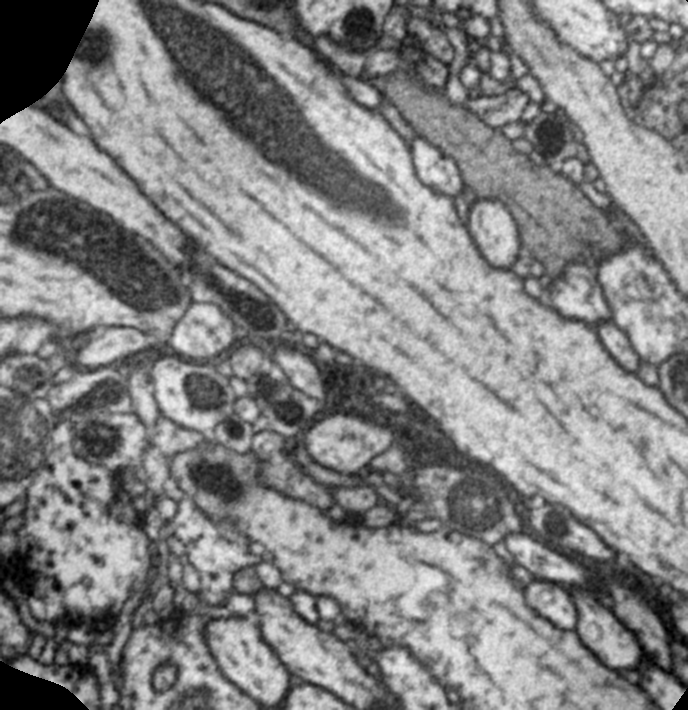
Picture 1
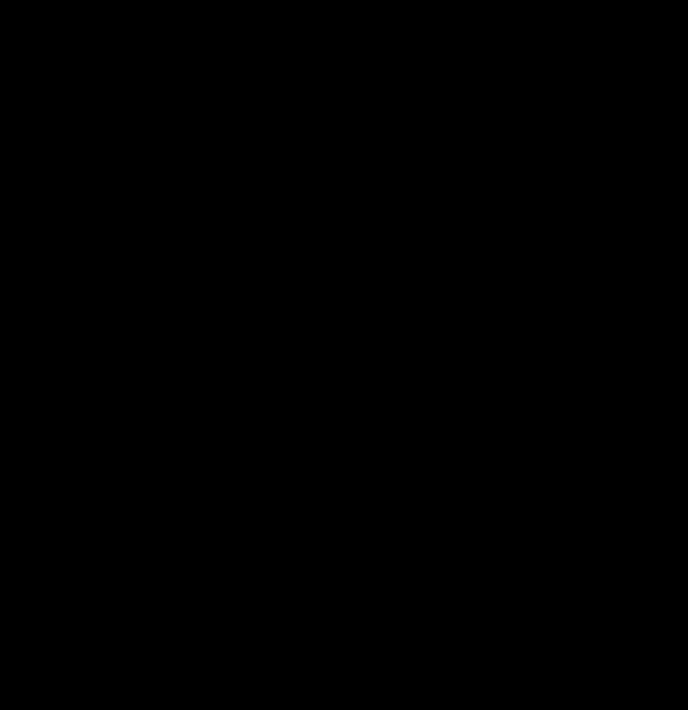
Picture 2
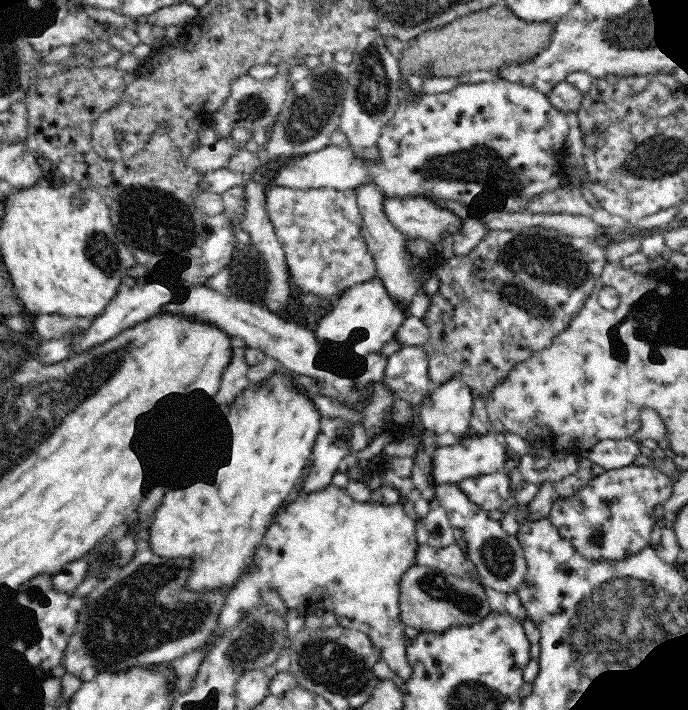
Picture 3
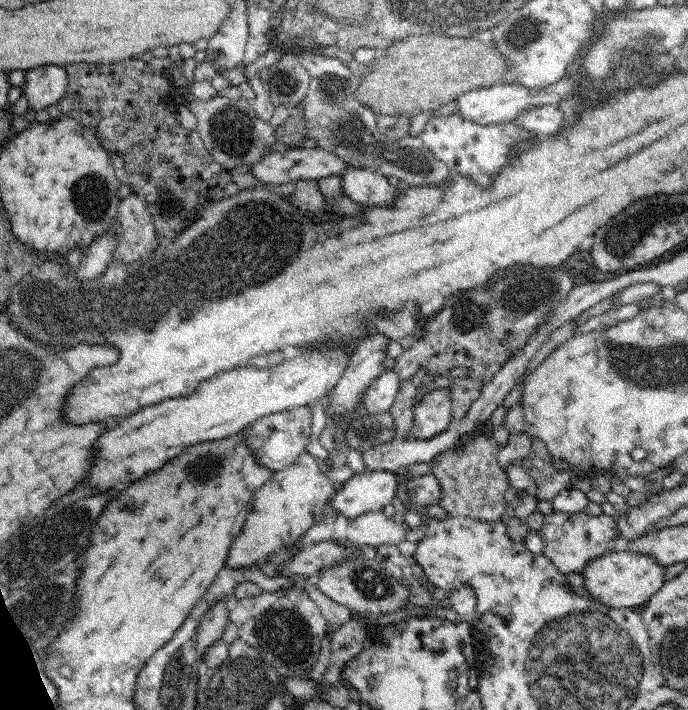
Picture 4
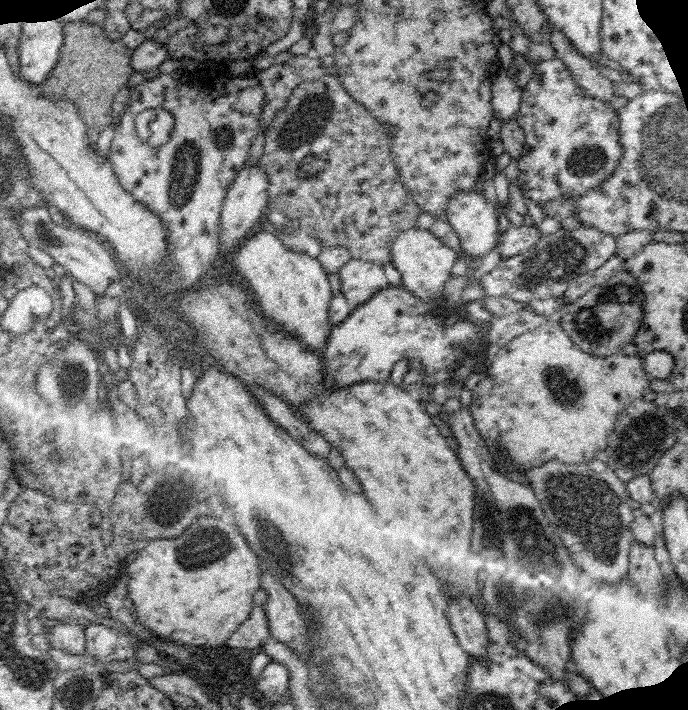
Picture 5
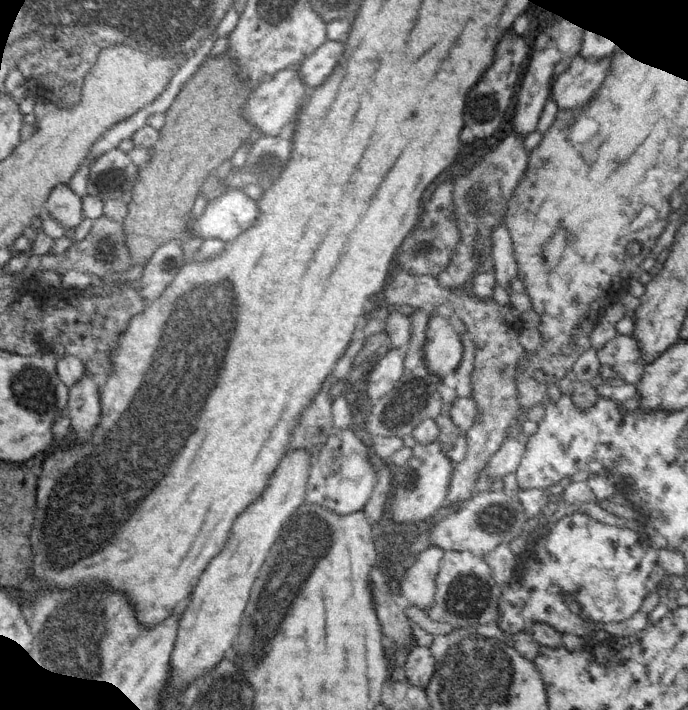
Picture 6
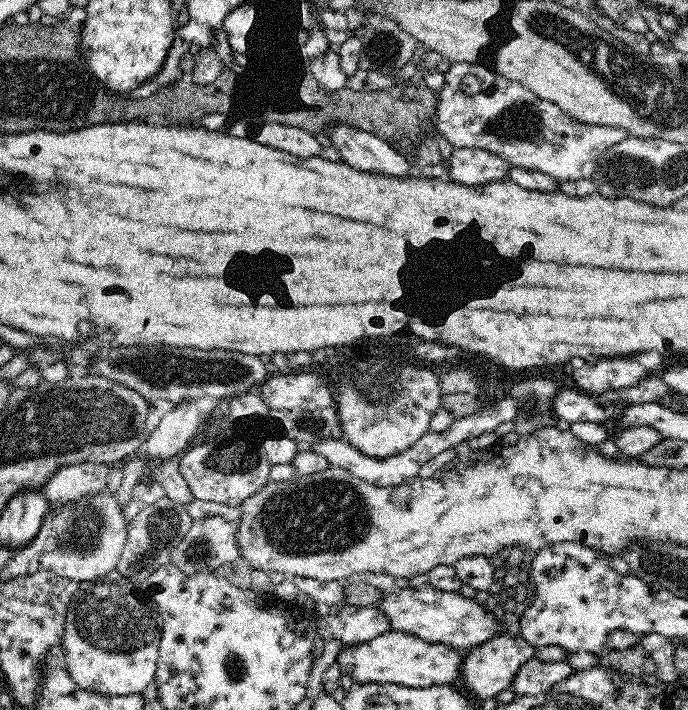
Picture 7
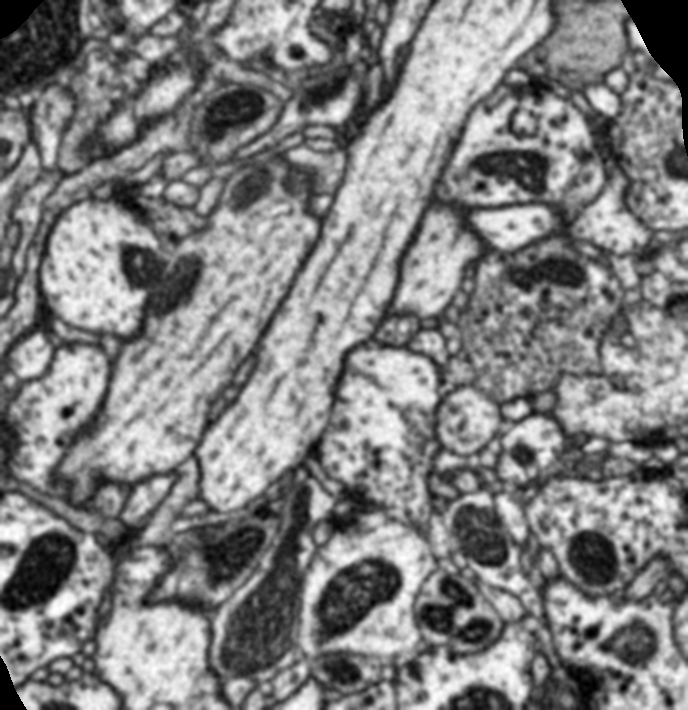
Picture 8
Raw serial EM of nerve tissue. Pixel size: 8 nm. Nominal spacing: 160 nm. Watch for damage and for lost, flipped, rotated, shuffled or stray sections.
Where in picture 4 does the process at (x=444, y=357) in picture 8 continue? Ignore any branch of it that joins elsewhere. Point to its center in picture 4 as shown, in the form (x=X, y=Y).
(x=379, y=396)

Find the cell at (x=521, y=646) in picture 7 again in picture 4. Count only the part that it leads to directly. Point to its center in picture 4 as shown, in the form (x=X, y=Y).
(x=670, y=547)

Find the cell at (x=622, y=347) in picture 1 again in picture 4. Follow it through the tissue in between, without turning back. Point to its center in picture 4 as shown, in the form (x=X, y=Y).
(x=547, y=120)

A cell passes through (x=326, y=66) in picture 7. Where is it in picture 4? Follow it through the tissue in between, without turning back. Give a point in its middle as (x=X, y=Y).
(x=226, y=51)

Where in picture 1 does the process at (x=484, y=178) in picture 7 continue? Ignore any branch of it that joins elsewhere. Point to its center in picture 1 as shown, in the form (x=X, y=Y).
(x=576, y=292)

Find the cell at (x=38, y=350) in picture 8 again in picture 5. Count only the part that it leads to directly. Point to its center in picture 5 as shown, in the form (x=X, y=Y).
(x=273, y=684)

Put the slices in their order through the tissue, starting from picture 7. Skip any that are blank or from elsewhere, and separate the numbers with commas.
7, 1, 6, 4, 3, 5, 8

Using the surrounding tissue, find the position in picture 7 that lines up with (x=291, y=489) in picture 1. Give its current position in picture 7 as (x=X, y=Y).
(x=378, y=495)

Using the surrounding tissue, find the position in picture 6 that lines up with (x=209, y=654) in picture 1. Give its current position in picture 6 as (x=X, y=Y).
(x=659, y=446)

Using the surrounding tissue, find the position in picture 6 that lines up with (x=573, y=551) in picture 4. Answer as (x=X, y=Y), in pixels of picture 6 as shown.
(x=645, y=361)

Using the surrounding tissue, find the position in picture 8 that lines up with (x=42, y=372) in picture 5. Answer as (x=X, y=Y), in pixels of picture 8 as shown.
(x=256, y=73)

